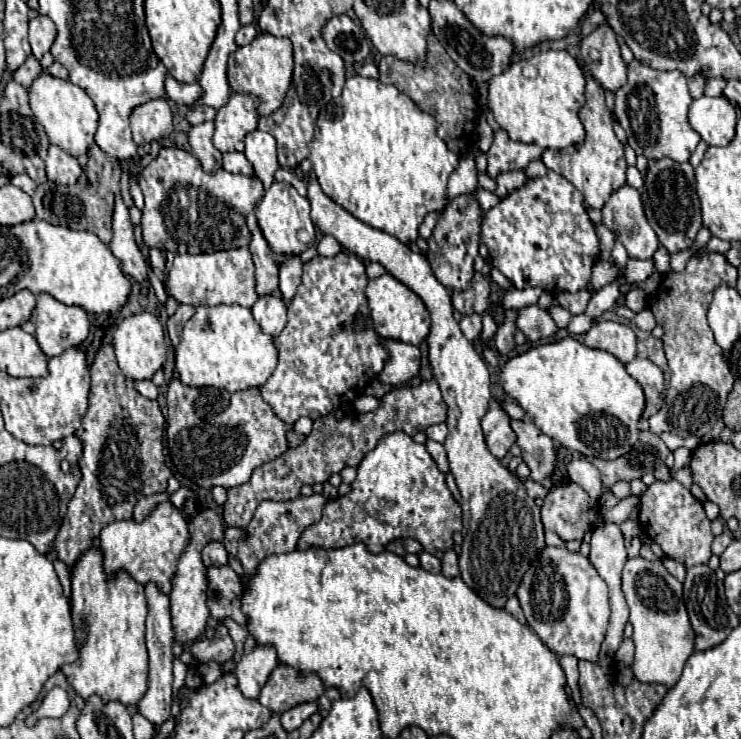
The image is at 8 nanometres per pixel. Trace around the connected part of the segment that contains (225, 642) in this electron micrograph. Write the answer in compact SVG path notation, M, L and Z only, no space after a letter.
M220 621L218 625L218 633L214 635L214 639L198 639L194 641L188 651L192 653L192 659L196 663L210 663L210 661L216 661L216 663L226 663L232 659L234 655L234 643L228 635L228 629L224 627L224 623Z

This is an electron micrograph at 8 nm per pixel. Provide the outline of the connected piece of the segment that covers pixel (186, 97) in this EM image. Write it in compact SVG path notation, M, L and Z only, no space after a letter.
M168 77L166 79L166 95L168 95L168 99L172 99L176 105L194 105L194 101L196 101L196 97L200 97L200 93L202 93L202 89L200 89L200 85L198 83L180 83L180 81L176 81L174 77Z

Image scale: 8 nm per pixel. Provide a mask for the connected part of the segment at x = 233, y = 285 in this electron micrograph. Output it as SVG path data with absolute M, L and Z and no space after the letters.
M246 247L216 253L178 253L172 269L168 271L168 293L178 299L178 303L192 305L242 305L252 307L258 299L254 289L254 263Z

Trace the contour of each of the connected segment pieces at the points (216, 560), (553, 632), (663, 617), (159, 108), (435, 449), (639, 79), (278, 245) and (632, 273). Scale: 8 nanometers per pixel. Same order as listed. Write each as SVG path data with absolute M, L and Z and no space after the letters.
M210 541L202 549L202 561L204 565L226 565L228 563L228 553L220 541Z
M546 547L544 553L530 565L528 573L524 575L524 581L520 583L516 597L522 605L528 625L536 631L536 635L550 651L554 651L556 655L574 655L578 659L596 661L608 627L610 605L608 605L608 587L604 579L596 573L596 569L592 569L586 557L582 557L580 553L570 553L566 547Z
M642 557L628 559L622 573L622 591L630 607L630 623L634 627L636 659L634 675L642 683L662 683L668 689L676 685L684 661L694 653L694 629L682 599L682 583L676 581L662 563L652 563Z
M166 99L148 101L132 111L130 125L136 145L144 147L154 139L164 139L172 133L172 109Z
M428 441L428 443L426 443L426 449L428 449L428 453L432 455L434 461L436 461L438 469L444 471L444 474L446 475L450 471L450 468L444 445L438 443L438 441Z
M640 61L628 65L628 81L616 91L616 117L628 135L628 145L648 159L670 157L678 163L688 161L690 153L702 141L688 123L692 97L682 71L658 71Z
M274 183L256 205L256 219L264 239L276 255L298 255L315 241L316 227L310 219L310 203L290 183Z
M628 259L626 263L626 283L622 285L622 293L628 291L628 285L630 283L638 283L638 281L644 281L646 277L650 277L654 271L654 261L636 261L636 259Z

